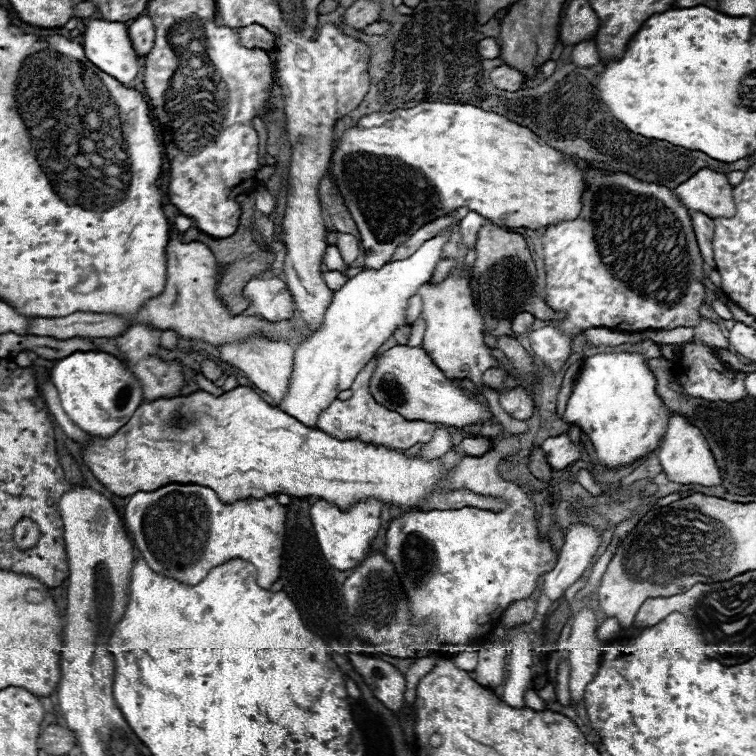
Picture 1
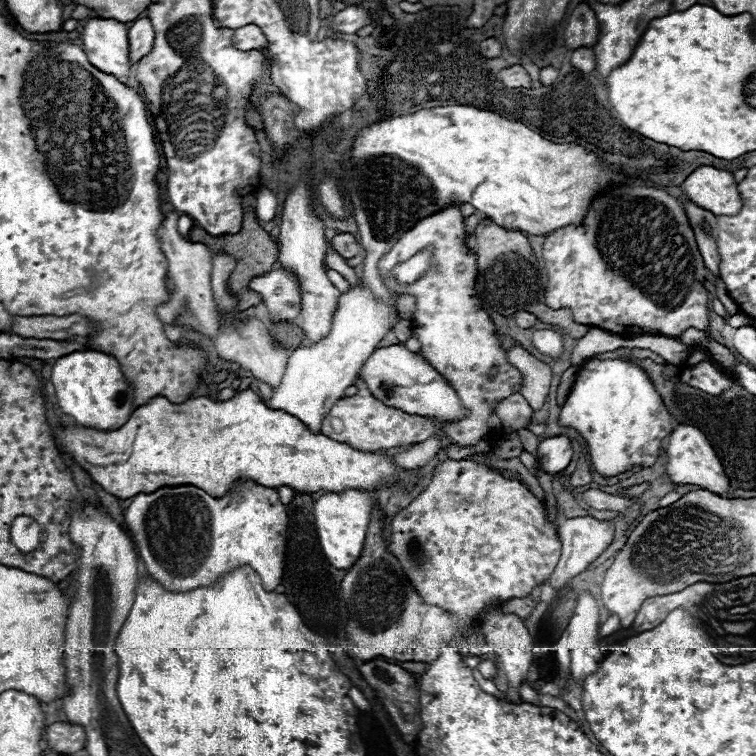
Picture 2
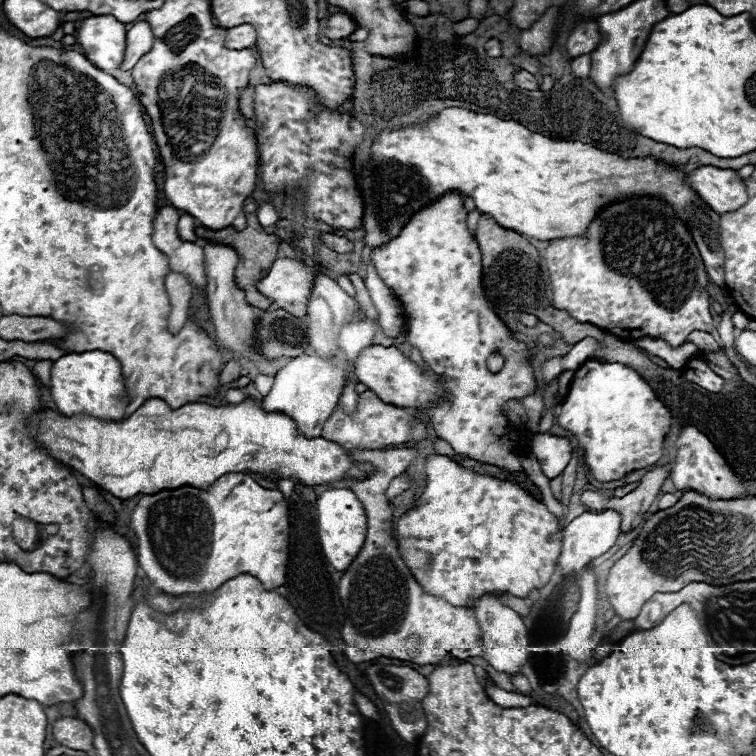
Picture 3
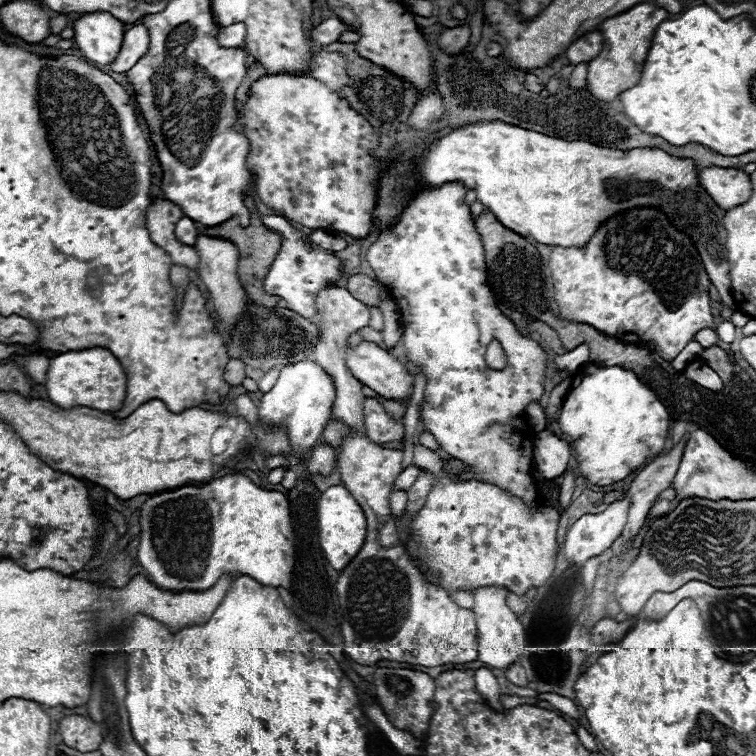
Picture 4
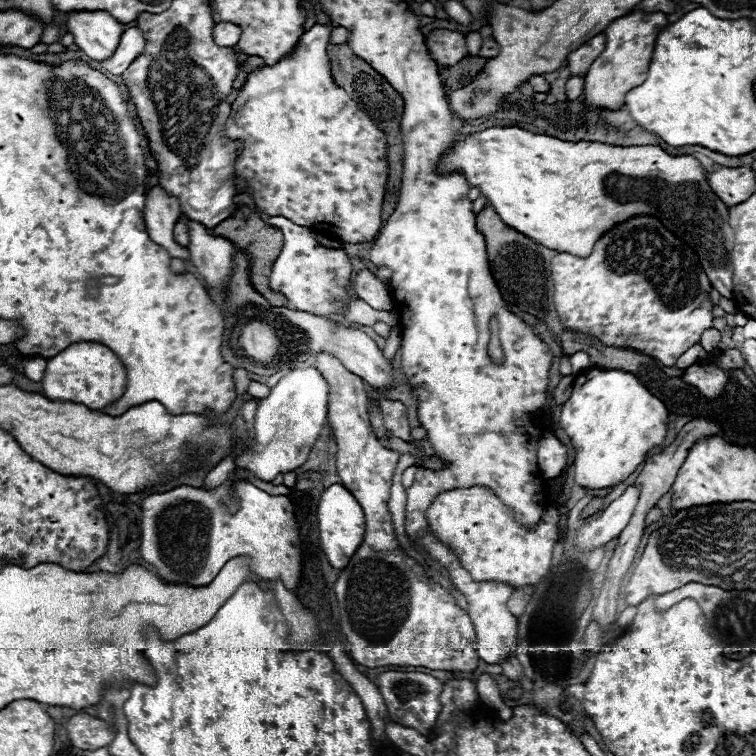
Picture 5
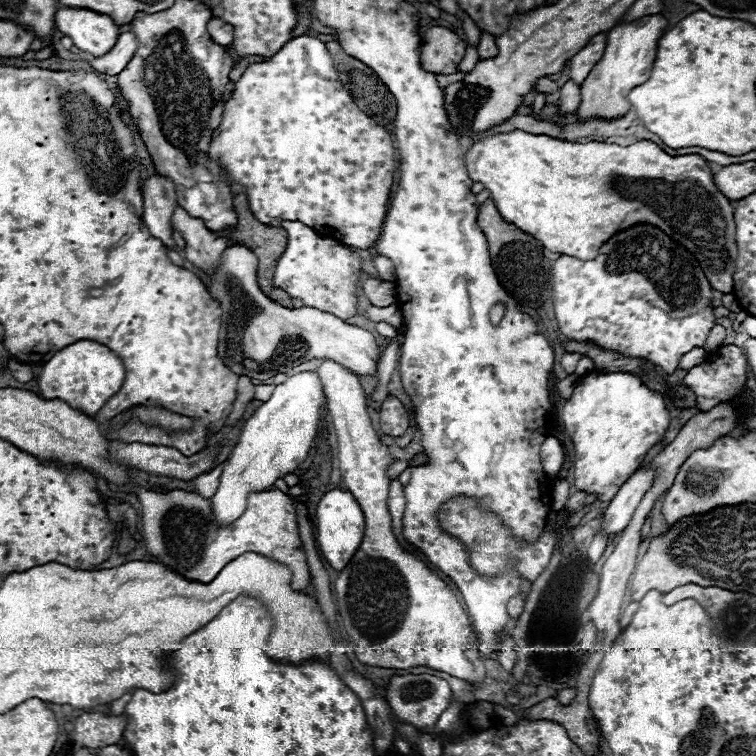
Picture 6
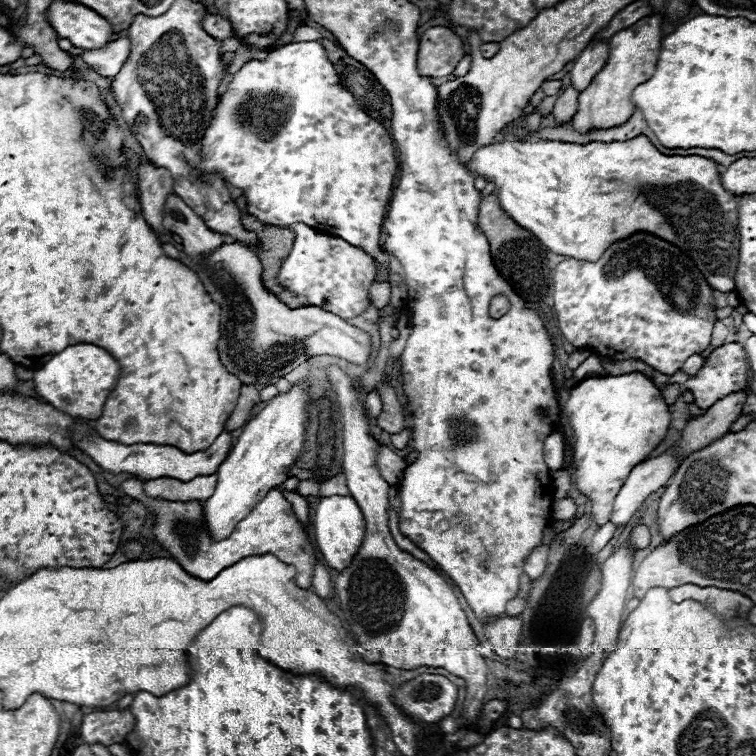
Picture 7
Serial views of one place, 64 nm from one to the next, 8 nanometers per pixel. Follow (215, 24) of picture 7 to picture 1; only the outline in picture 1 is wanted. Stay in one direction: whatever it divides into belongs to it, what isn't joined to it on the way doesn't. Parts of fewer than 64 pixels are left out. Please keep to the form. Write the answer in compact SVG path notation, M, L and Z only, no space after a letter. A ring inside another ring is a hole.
M250 24L250 26L244 26L240 30L240 42L246 46L246 48L262 48L262 50L272 50L274 44L276 44L276 36L272 32L268 32L264 26L258 26L258 24Z

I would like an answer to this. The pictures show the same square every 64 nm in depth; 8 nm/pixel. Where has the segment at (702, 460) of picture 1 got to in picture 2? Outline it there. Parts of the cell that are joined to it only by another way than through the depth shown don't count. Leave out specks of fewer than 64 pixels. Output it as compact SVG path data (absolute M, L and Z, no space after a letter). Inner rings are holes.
M676 424L664 452L666 452L664 454L666 456L666 474L670 476L670 480L674 484L694 484L694 486L700 486L700 488L716 492L716 494L730 492L728 476L724 474L724 468L714 452L714 448L710 446L708 438L698 428L688 426L688 424Z

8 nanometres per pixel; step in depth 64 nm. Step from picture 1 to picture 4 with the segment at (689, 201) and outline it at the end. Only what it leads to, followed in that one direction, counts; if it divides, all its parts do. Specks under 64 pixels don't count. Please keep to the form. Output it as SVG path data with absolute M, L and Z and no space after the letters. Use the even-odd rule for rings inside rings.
M700 168L698 180L700 186L710 194L710 198L714 198L718 206L722 206L722 210L732 210L734 206L740 206L752 194L750 176L738 168Z

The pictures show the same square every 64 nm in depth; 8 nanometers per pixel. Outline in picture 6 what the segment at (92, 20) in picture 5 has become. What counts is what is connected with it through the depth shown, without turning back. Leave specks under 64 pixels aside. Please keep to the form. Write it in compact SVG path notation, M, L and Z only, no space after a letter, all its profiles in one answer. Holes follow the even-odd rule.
M58 8L54 16L56 28L74 40L74 46L98 58L108 54L120 36L120 28L108 14L86 8Z

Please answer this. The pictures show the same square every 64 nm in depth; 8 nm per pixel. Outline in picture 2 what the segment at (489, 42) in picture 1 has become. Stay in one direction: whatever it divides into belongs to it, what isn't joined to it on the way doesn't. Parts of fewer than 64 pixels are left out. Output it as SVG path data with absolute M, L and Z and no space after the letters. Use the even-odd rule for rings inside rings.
M488 38L488 40L484 40L484 42L480 44L480 50L482 50L482 54L484 54L486 58L498 58L502 46L500 46L500 42L498 42L496 38Z

